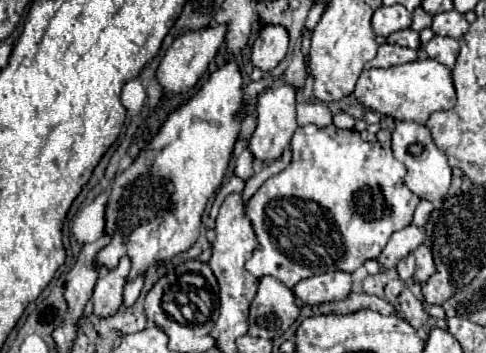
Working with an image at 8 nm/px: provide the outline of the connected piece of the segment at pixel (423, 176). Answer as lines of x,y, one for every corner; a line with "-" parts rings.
396,120
394,132
392,132
392,152
394,152
394,158
408,168
404,184
414,194
434,202
448,192
452,182
452,168
448,166
448,156
434,144
434,138
428,126
412,120

